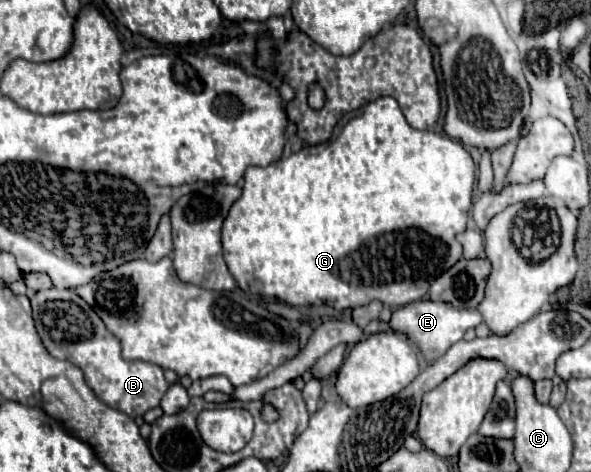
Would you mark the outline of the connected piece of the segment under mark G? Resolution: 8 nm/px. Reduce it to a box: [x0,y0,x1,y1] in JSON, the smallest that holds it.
[223,96,475,310]

